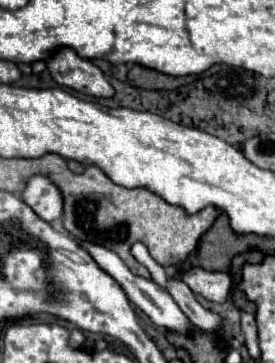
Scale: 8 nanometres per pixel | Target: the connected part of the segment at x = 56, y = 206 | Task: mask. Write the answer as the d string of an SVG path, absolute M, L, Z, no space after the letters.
M33 176L23 190L23 202L47 222L63 216L63 194L49 176Z

